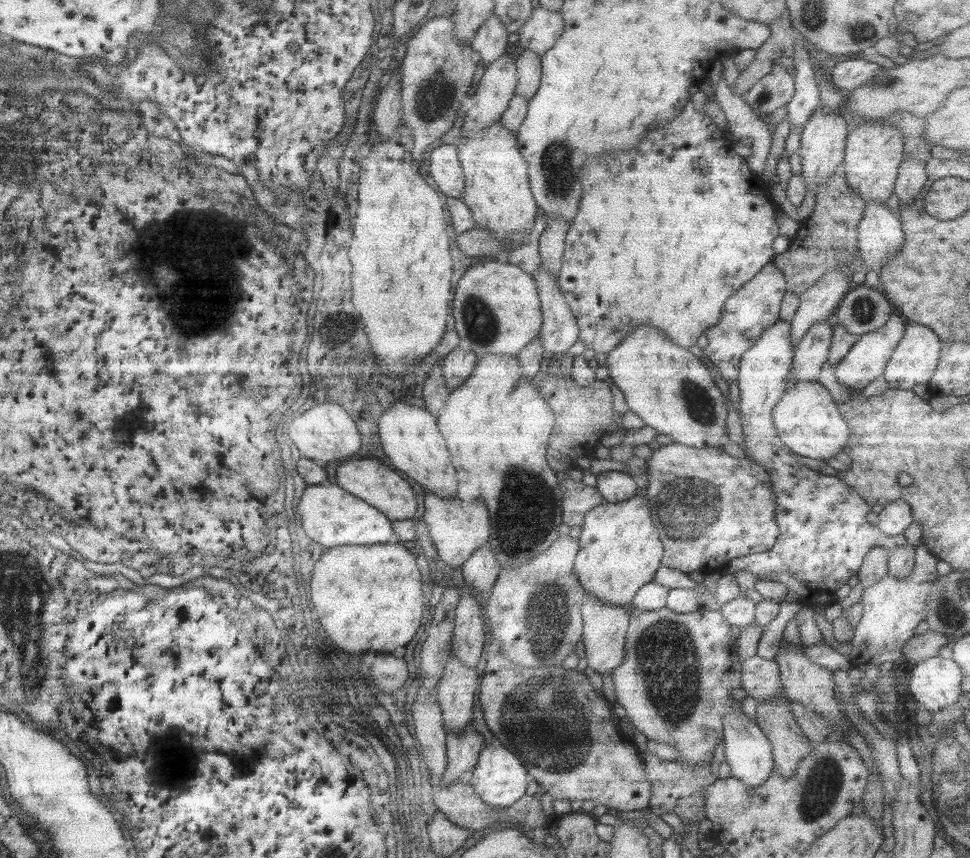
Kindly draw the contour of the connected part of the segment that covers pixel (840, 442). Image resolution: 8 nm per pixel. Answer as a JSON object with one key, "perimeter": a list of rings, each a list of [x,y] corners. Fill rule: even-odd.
{"perimeter":[[[796,382],[771,409],[774,436],[791,452],[811,460],[832,459],[845,447],[848,429],[828,391],[817,382]]]}

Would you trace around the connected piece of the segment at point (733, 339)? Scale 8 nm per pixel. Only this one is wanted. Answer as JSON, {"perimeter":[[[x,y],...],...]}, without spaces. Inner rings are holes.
{"perimeter":[[[769,262],[725,299],[717,323],[705,332],[707,345],[702,349],[702,354],[707,357],[707,360],[717,369],[717,374],[727,383],[737,379],[738,362],[743,352],[747,350],[745,338],[751,342],[755,341],[763,329],[779,320],[779,307],[785,293],[783,274],[772,262]]]}

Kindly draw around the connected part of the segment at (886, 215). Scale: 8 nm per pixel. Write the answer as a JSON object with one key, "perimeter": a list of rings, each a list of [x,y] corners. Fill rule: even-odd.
{"perimeter":[[[864,202],[863,216],[857,223],[856,249],[863,261],[863,270],[879,270],[879,267],[893,259],[899,251],[899,245],[903,240],[901,223],[896,214],[891,213],[884,203]]]}

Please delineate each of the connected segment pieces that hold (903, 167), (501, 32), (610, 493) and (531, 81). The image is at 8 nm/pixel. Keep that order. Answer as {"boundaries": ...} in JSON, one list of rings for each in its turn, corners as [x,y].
{"boundaries":[[[[904,156],[898,166],[897,179],[892,194],[898,198],[899,203],[907,208],[919,194],[926,181],[925,162]]],[[[489,16],[471,39],[471,50],[478,56],[478,64],[485,68],[491,61],[505,53],[508,32],[497,16]]],[[[613,471],[597,473],[595,487],[596,492],[609,504],[628,500],[640,489],[627,473]]],[[[523,49],[514,60],[516,68],[513,94],[531,99],[540,81],[540,60],[533,51]]]]}

